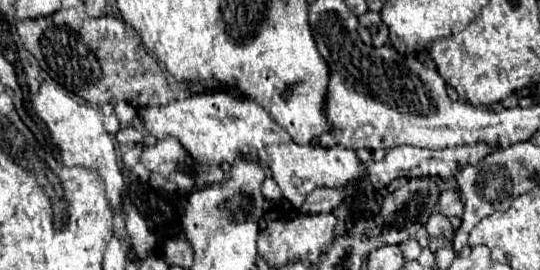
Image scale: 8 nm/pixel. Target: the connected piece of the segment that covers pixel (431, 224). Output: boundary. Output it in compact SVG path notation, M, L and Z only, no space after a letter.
M433 212L429 216L425 228L427 228L429 236L437 236L437 238L445 238L445 240L453 238L453 228L451 228L449 220L443 214L439 214L439 212Z

